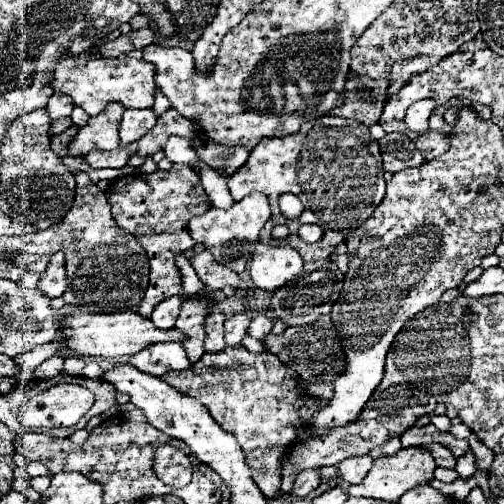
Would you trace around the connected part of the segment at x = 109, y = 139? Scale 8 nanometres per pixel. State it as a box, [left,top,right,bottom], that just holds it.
[68,106,124,156]

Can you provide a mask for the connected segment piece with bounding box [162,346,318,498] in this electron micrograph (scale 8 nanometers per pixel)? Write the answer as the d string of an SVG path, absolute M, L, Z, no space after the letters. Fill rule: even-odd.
M234 346L224 352L204 354L202 360L188 370L164 374L162 380L170 382L178 392L202 402L222 430L236 436L254 482L266 498L276 498L280 494L280 460L288 444L296 442L298 430L302 428L300 424L304 424L304 408L306 422L318 412L314 408L318 400L306 396L294 370L284 366L274 354L252 354L242 346ZM260 468L266 468L266 472L262 474Z

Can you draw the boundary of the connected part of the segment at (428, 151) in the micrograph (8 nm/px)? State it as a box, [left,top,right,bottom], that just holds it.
[406,130,450,161]

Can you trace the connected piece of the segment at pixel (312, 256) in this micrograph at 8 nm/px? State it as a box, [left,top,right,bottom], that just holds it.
[228,116,384,262]

